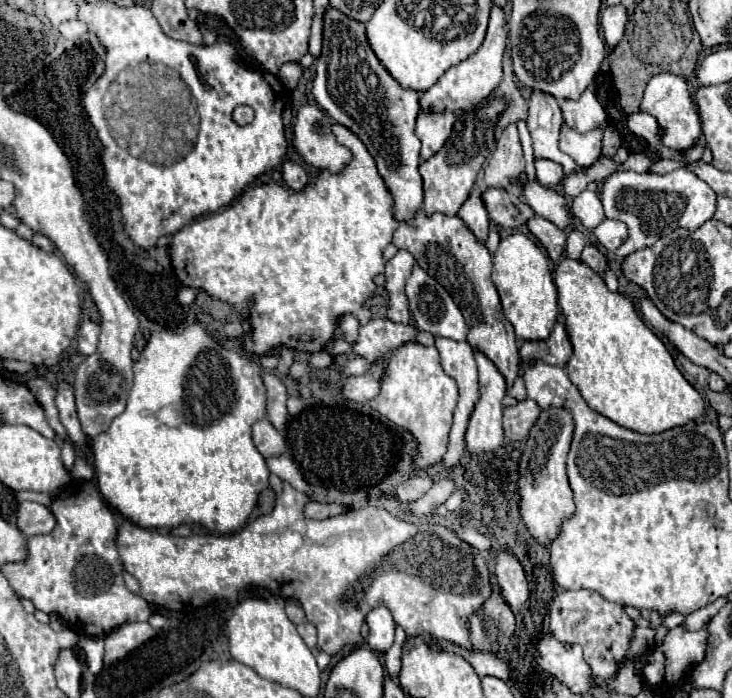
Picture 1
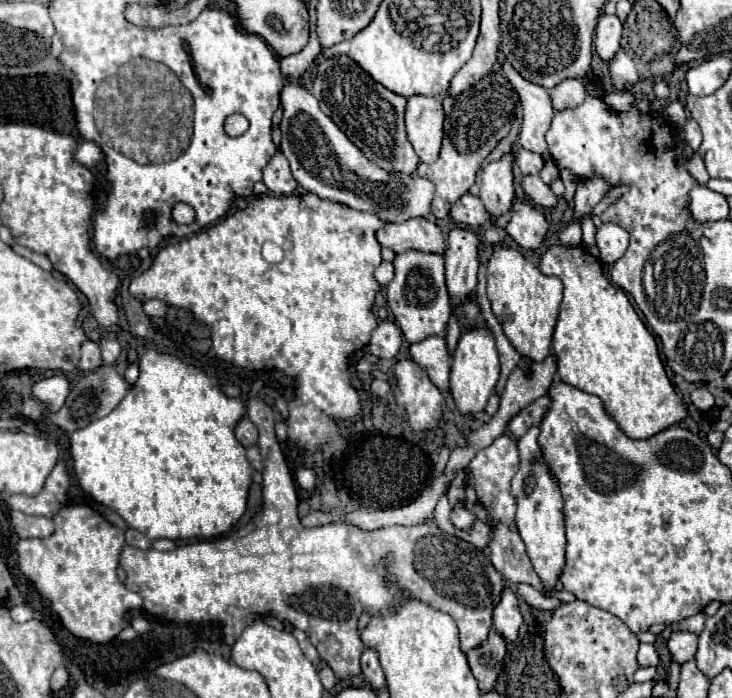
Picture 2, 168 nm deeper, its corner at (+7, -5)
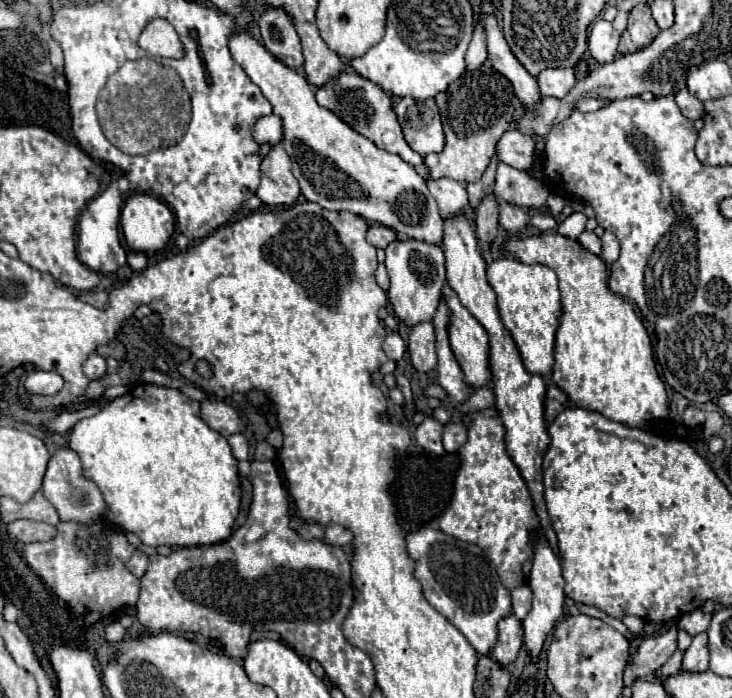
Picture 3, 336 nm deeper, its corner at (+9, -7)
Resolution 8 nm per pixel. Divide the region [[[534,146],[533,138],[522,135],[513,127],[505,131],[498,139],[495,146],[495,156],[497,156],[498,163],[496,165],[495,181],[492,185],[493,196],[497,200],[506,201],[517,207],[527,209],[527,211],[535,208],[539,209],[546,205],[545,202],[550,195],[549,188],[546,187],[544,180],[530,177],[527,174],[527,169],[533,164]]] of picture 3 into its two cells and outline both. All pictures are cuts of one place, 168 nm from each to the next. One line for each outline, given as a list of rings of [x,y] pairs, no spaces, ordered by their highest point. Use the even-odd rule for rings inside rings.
[[[512,127],[498,139],[495,156],[498,161],[514,169],[527,172],[527,169],[533,164],[534,146],[533,138],[522,135]]]
[[[502,161],[496,165],[495,181],[492,185],[494,197],[530,211],[546,205],[550,195],[544,180],[530,177],[526,171],[514,169]]]

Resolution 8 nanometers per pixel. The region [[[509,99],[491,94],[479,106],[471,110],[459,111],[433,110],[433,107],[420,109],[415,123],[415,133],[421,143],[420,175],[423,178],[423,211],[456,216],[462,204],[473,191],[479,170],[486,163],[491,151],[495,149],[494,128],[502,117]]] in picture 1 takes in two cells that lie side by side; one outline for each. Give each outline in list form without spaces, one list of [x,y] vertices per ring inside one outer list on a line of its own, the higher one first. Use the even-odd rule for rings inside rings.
[[[491,94],[487,100],[479,103],[479,106],[456,113],[452,133],[444,143],[444,147],[429,160],[421,161],[419,166],[423,178],[422,209],[427,215],[441,213],[448,217],[456,216],[462,204],[474,192],[472,187],[476,175],[491,156],[491,151],[495,149],[496,122],[502,117],[508,105],[509,99]]]
[[[420,109],[415,123],[415,133],[421,143],[421,161],[429,160],[444,147],[452,133],[456,113],[451,110]]]

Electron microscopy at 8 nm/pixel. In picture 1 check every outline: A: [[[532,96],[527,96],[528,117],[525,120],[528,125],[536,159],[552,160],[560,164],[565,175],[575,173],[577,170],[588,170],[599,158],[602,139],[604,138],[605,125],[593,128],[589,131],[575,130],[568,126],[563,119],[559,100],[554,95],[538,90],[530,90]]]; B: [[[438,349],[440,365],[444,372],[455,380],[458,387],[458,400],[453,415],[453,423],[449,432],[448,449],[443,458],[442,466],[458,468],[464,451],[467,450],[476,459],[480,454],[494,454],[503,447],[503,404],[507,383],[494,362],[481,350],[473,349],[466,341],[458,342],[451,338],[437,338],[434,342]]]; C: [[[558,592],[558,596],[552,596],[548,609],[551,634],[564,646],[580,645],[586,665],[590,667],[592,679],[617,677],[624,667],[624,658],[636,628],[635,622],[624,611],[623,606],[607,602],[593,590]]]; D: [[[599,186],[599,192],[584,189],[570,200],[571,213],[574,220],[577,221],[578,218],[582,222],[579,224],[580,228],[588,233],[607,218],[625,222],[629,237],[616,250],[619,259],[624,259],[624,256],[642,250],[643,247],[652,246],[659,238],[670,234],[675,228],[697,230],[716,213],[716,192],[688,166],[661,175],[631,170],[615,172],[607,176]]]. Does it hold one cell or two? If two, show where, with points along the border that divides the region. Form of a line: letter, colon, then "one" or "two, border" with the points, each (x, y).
A: two, border (564, 121), (559, 127), (558, 147), (576, 163), (579, 169)
B: two, border (473, 349), (478, 375), (478, 396), (466, 423), (466, 449)
C: one
D: two, border (599, 191), (601, 205), (605, 218)

